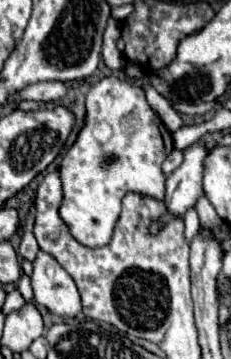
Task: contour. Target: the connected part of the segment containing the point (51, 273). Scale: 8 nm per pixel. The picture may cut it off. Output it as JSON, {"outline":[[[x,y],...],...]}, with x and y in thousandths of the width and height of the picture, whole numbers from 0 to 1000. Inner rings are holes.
{"outline":[[[169,696],[143,730],[134,797],[152,841],[221,875],[264,886],[351,880],[351,830],[316,774],[203,702]]]}

